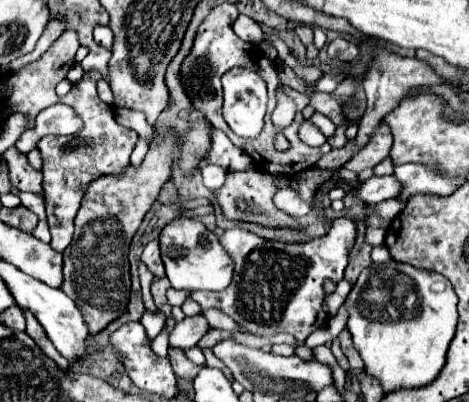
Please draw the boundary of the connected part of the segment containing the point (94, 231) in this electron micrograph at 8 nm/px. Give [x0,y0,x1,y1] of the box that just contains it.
[62,130,176,334]

